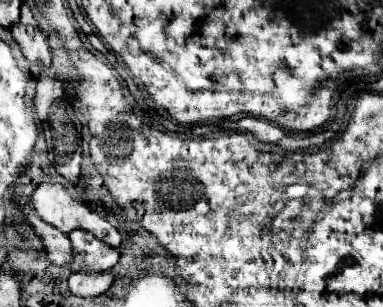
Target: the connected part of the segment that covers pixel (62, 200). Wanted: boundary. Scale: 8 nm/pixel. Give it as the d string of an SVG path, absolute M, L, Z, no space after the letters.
M57 183L39 185L33 191L31 203L43 221L57 227L65 235L71 233L73 229L85 229L87 233L93 233L99 241L105 241L105 245L109 247L121 245L121 233L111 223L107 223L101 215L77 203Z

